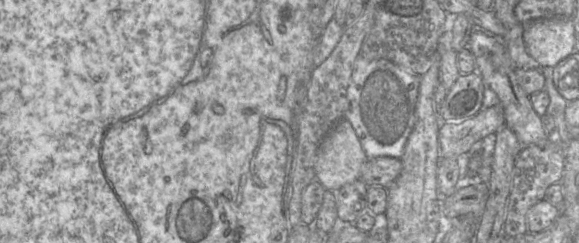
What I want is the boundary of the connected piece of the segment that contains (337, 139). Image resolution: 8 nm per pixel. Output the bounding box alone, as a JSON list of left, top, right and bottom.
[315,118,368,191]

